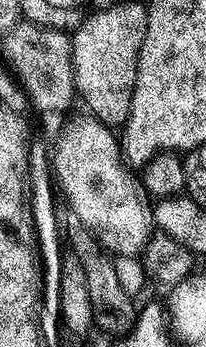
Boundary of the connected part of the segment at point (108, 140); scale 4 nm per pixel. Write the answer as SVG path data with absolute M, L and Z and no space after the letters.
M94 117L86 118L72 118L53 147L53 171L62 196L67 196L74 218L94 233L104 251L112 256L142 256L157 230L152 200L127 166L116 132Z

